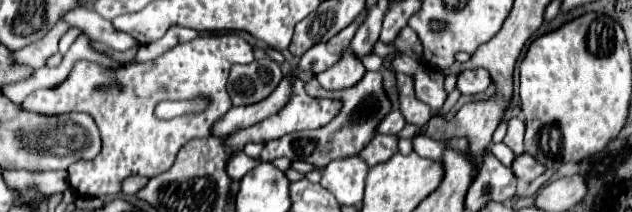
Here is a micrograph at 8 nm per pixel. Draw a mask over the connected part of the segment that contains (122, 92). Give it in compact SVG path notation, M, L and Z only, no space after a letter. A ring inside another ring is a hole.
M235 32L231 34L219 34L219 36L197 36L191 42L177 44L167 53L152 61L142 63L129 63L123 66L123 70L105 70L99 64L91 64L87 60L75 62L71 74L65 82L61 82L55 88L49 90L37 90L31 96L25 98L21 104L25 110L39 112L39 114L61 114L61 112L87 112L99 132L101 132L101 152L87 162L75 162L69 166L69 184L75 188L81 196L111 196L119 194L121 180L127 176L155 176L169 166L173 166L177 152L193 138L209 138L213 136L213 124L227 114L227 110L233 108L231 98L227 92L226 84L231 66L233 64L249 64L253 60L253 48ZM195 96L211 96L211 108L199 116L193 118L175 118L169 122L163 122L155 116L157 102L163 100L189 100Z

